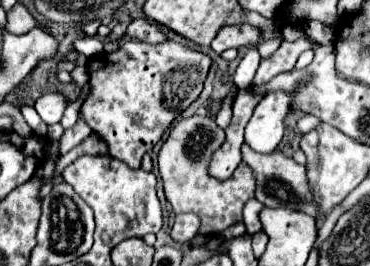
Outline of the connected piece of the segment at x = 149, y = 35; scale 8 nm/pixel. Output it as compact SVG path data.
M146 18L144 20L134 20L128 26L128 36L136 38L140 42L148 42L148 44L160 44L160 42L168 40L168 34L162 32L160 28L156 28L156 24L148 22Z

